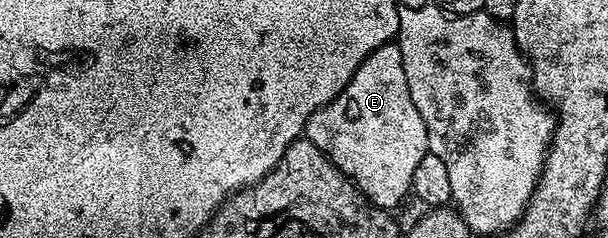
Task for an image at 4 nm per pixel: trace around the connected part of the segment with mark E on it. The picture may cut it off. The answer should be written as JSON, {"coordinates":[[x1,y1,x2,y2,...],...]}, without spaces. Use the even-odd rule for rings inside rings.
{"coordinates":[[398,43,377,46,349,78,345,90,307,119,305,138,326,154,379,208,395,210,411,192,413,170,429,151,425,122,409,98]]}

